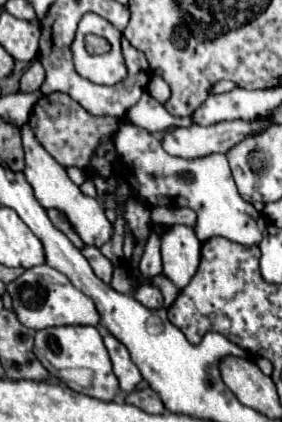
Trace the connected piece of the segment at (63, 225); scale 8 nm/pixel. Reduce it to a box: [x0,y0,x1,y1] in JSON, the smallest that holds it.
[48,210,84,248]

